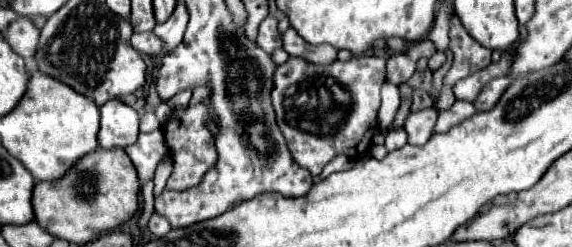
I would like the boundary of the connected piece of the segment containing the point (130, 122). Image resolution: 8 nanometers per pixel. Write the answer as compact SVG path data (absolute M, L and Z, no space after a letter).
M118 98L100 106L98 144L102 148L126 148L138 138L138 112Z

